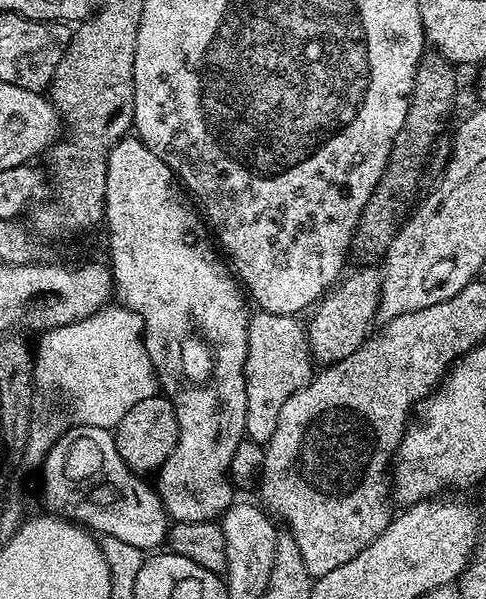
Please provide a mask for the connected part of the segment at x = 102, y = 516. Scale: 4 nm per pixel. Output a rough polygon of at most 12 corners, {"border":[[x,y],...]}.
{"border":[[124,461],[108,490],[40,490],[43,507],[148,552],[170,519]]}

